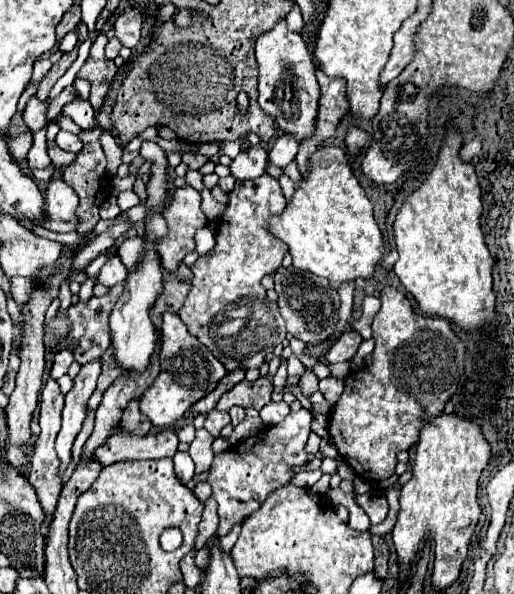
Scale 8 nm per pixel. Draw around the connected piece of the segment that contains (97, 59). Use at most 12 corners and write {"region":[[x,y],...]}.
{"region":[[105,32],[91,46],[87,68],[79,76],[91,84],[89,102],[95,110],[107,98],[119,70],[105,58]]}

